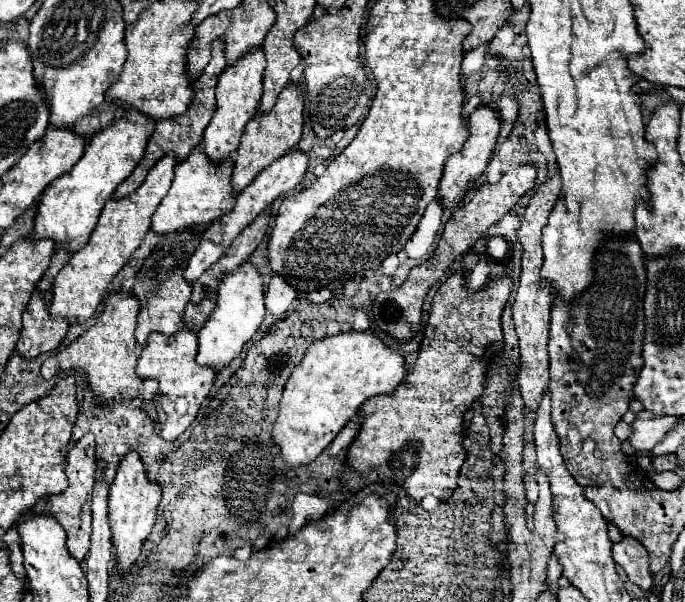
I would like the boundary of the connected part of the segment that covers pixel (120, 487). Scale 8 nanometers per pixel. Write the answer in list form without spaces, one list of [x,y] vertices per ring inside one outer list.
[[[128,452],[128,456],[120,462],[114,484],[110,488],[108,500],[108,524],[116,554],[116,570],[120,576],[128,574],[130,566],[136,564],[144,540],[150,536],[156,522],[156,508],[160,502],[160,486],[146,478],[146,470],[136,452]]]

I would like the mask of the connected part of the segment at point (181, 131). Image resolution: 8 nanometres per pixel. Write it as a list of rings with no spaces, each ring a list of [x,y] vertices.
[[[218,38],[218,40],[212,42],[212,58],[210,58],[208,66],[200,74],[200,78],[194,82],[194,102],[192,102],[192,106],[188,108],[184,118],[178,118],[176,122],[156,122],[156,130],[148,140],[148,148],[146,148],[144,158],[160,160],[164,154],[172,152],[172,154],[176,154],[176,160],[182,162],[202,142],[204,128],[208,126],[208,122],[210,122],[210,118],[214,114],[214,106],[216,106],[214,86],[216,86],[218,74],[222,72],[222,66],[226,66],[226,62],[224,62],[224,40]]]

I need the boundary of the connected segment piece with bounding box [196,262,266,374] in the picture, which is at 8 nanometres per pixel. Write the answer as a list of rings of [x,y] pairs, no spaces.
[[[242,264],[240,270],[228,274],[220,282],[218,288],[218,306],[212,310],[208,322],[198,332],[198,354],[196,362],[198,366],[212,368],[216,374],[220,374],[230,362],[240,356],[242,348],[248,340],[252,340],[258,334],[258,328],[264,320],[264,292],[262,292],[262,276],[252,264]]]

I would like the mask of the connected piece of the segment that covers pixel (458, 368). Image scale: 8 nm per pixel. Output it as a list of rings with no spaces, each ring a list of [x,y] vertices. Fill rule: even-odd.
[[[462,272],[452,274],[438,288],[428,312],[428,326],[424,330],[418,360],[412,372],[408,372],[406,380],[390,396],[368,398],[368,402],[364,402],[358,410],[358,418],[362,418],[362,424],[358,426],[358,434],[348,448],[346,466],[350,470],[362,476],[368,472],[378,472],[386,478],[392,478],[392,484],[398,484],[416,504],[420,504],[428,494],[436,496],[440,502],[450,499],[457,486],[460,466],[466,458],[466,450],[462,446],[462,414],[470,408],[474,400],[480,398],[484,390],[484,372],[490,356],[502,350],[504,340],[500,328],[500,314],[506,306],[508,294],[508,276],[494,282],[486,290],[470,292],[464,286]]]

